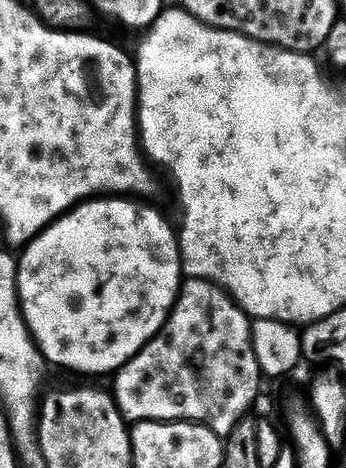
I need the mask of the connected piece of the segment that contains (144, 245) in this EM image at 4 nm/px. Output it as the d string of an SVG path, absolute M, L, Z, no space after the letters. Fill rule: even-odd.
M94 198L86 200L84 204L78 204L70 212L66 212L60 220L53 221L45 231L41 232L34 240L24 245L17 261L17 297L21 300L21 313L25 315L25 324L29 328L29 333L33 335L33 340L40 348L42 356L50 365L58 364L61 368L66 368L69 372L82 372L85 376L105 376L115 374L151 338L155 338L161 333L161 327L167 322L171 310L177 301L177 295L181 292L183 283L183 273L181 271L181 245L178 233L156 212L153 208L148 208L145 204L136 204L133 198Z

